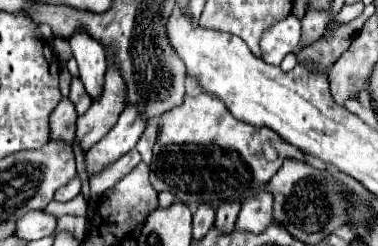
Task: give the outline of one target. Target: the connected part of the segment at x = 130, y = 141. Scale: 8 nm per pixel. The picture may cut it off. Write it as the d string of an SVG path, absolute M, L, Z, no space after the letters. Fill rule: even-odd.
M128 105L116 125L86 153L86 171L96 173L136 147L148 119L138 105Z

